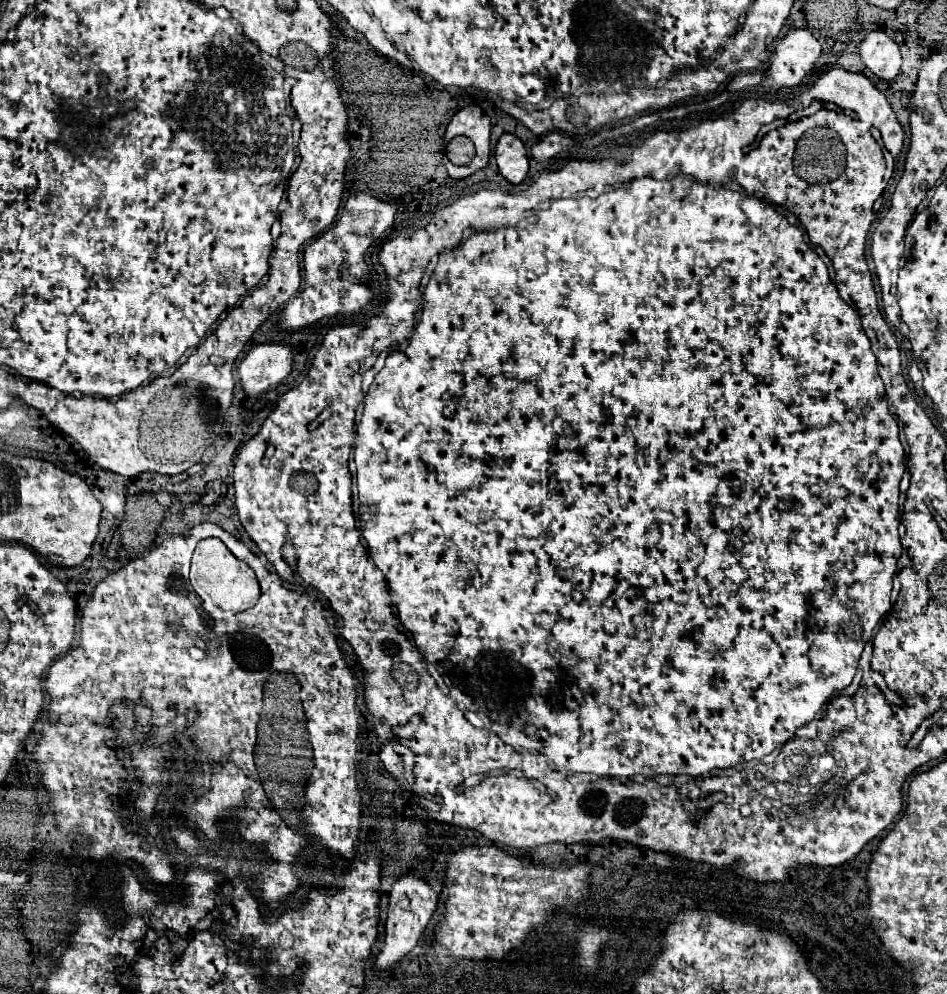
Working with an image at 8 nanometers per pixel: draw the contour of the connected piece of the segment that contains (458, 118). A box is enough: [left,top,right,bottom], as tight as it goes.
[444,105,490,179]

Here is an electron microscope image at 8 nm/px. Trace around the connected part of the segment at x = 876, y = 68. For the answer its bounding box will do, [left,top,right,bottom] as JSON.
[858,31,900,81]

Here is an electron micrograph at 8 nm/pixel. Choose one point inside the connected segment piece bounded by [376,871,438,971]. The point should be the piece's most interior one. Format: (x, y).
(412, 900)

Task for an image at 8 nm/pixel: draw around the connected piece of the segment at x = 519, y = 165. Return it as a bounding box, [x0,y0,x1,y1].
[496,135,528,185]

